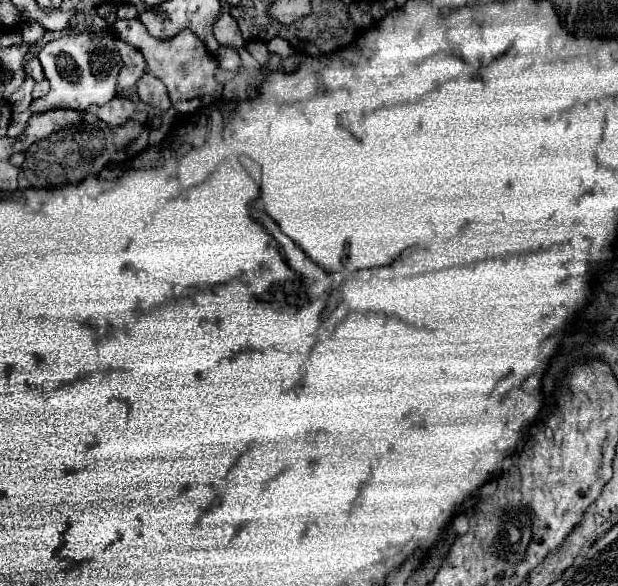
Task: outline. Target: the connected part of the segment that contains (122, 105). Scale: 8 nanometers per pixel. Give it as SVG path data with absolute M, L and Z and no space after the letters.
M116 96L114 100L110 100L104 106L94 106L94 112L98 112L96 116L100 120L104 120L106 124L110 124L110 126L122 126L132 116L134 102L130 102L128 98Z

